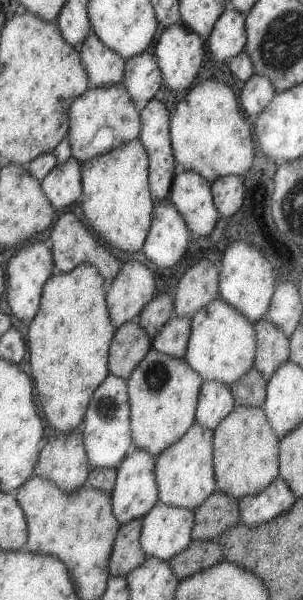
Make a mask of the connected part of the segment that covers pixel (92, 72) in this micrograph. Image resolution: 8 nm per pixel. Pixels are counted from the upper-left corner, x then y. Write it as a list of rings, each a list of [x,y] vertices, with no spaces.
[[[91,31],[78,49],[91,86],[107,87],[123,82],[125,60],[115,50],[108,48],[96,33]]]

